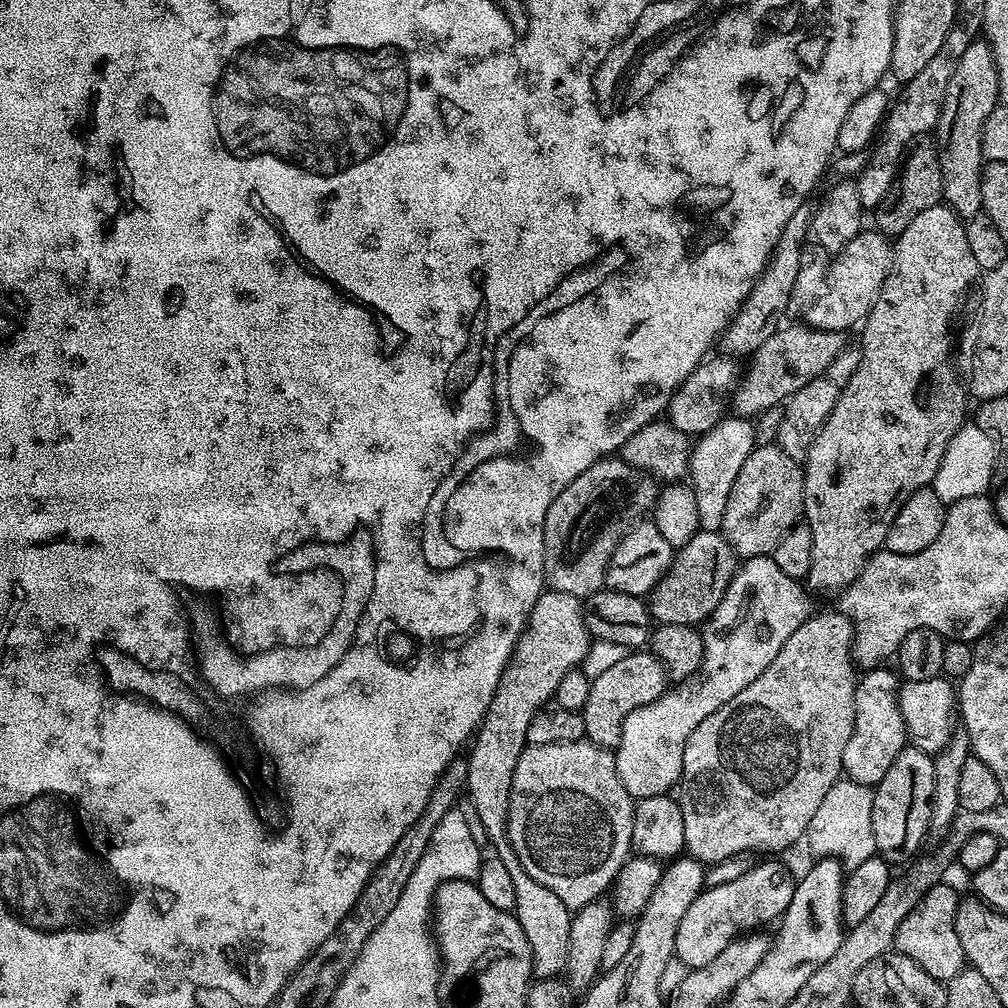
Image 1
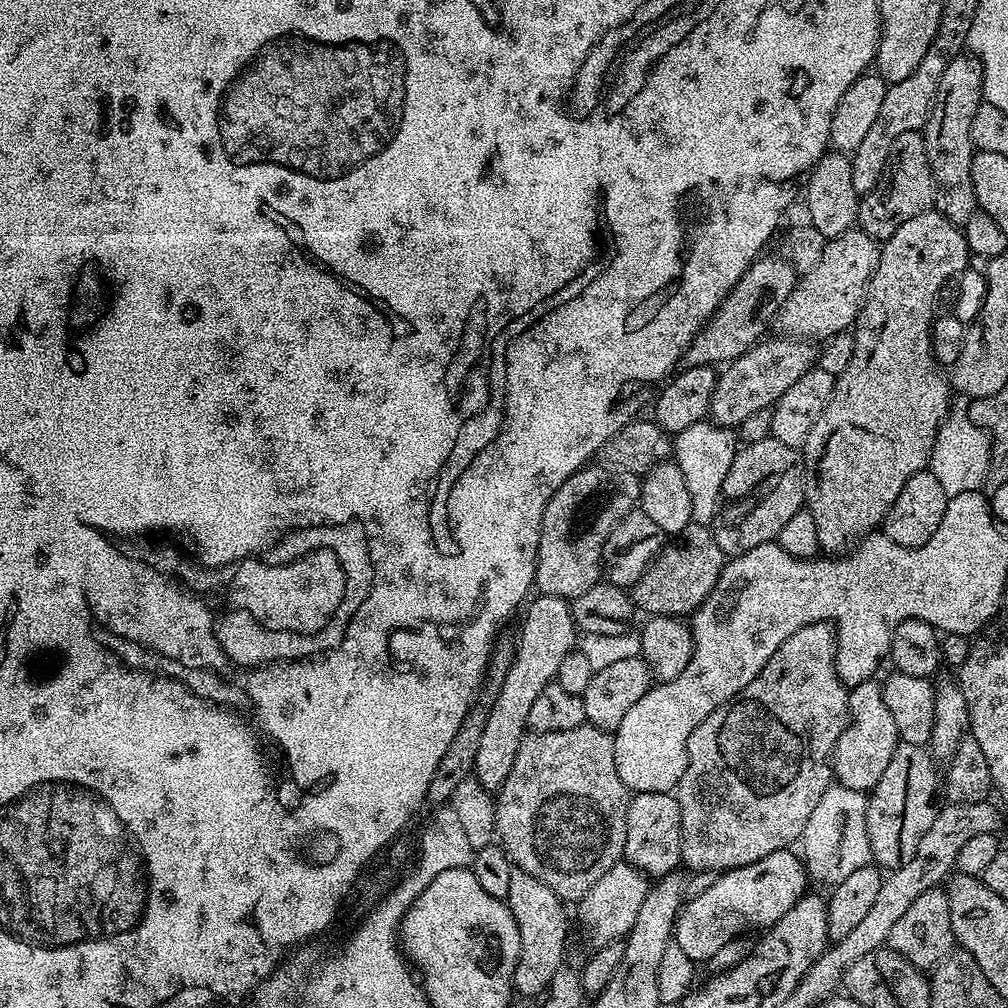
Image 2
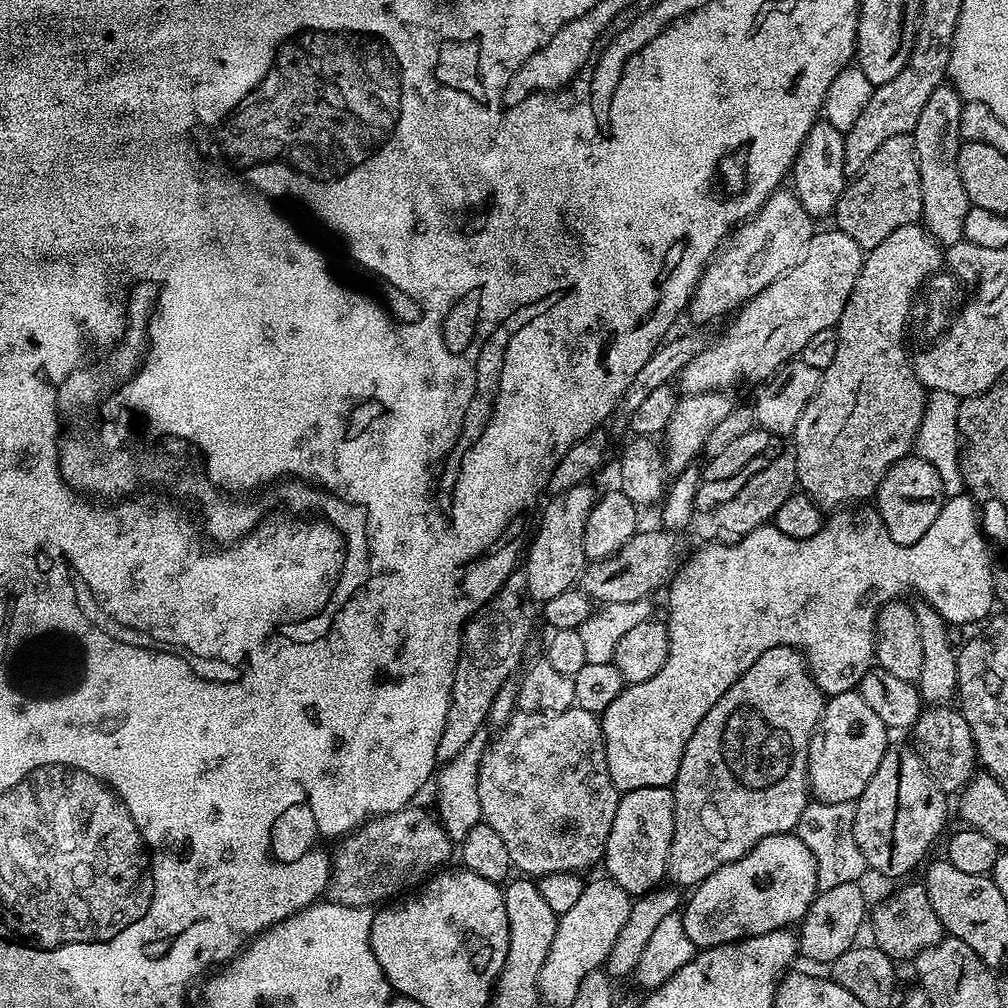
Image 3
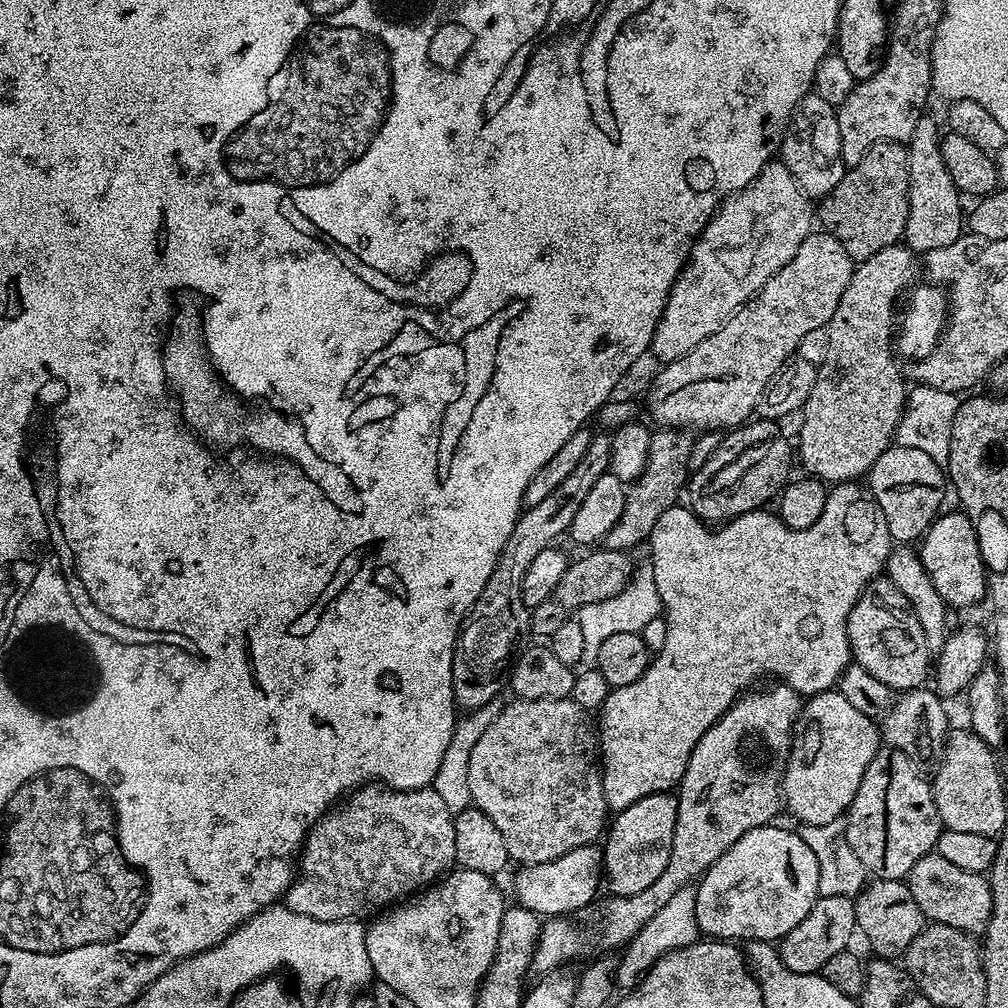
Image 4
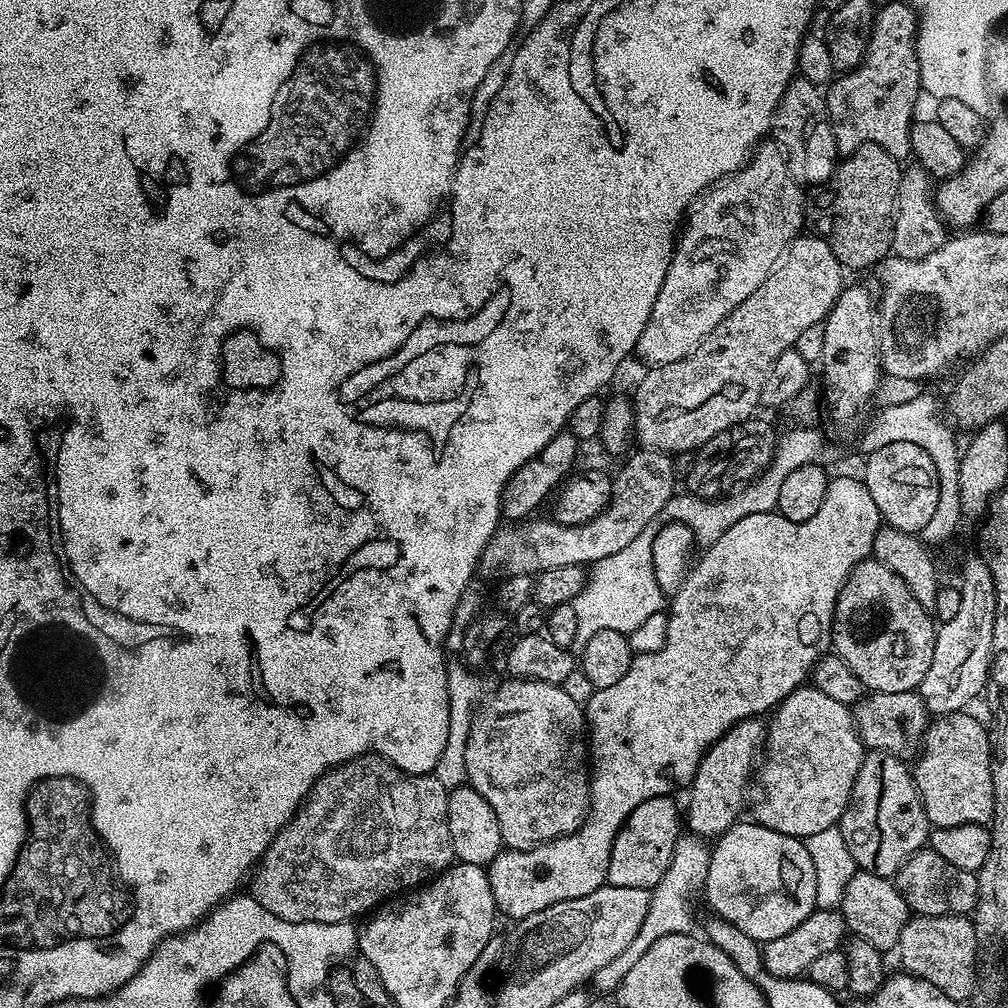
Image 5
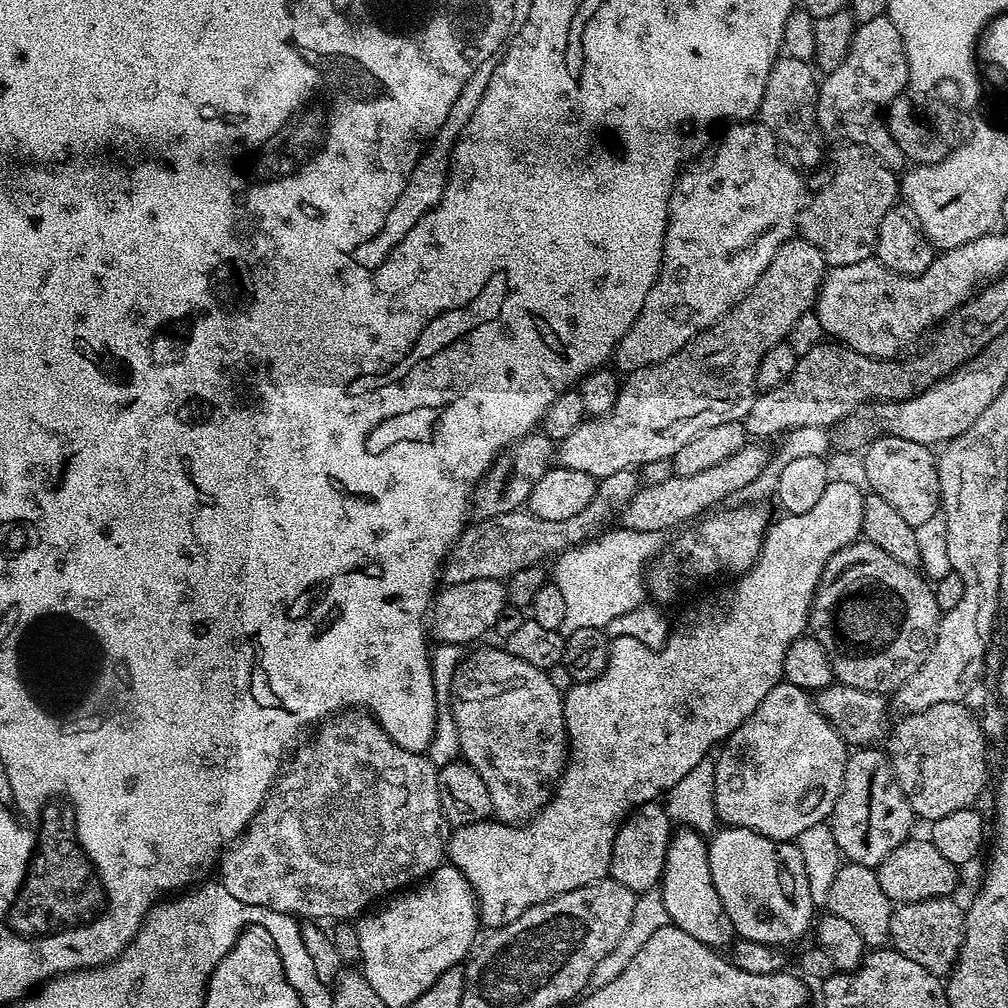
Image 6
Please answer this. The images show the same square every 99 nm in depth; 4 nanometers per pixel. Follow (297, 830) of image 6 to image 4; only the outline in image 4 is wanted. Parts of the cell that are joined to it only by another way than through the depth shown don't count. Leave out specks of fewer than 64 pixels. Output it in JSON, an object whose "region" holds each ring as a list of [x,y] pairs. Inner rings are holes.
{"region":[[[369,782],[355,789],[343,802],[329,808],[315,824],[309,827],[308,835],[305,836],[302,847],[298,852],[298,875],[293,879],[288,891],[284,893],[282,904],[283,907],[289,908],[294,914],[306,914],[306,918],[318,918],[322,922],[360,920],[365,918],[364,916],[369,915],[368,917],[371,917],[373,914],[411,897],[413,894],[419,893],[433,882],[439,881],[455,864],[454,814],[446,806],[446,802],[442,802],[442,798],[431,786],[415,788],[409,792],[399,792],[398,789],[387,787],[379,782]]]}

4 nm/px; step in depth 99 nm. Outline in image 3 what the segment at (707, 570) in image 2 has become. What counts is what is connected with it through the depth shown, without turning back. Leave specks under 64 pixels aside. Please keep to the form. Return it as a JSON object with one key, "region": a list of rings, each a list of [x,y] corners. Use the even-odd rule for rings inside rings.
{"region":[[[637,531],[630,543],[616,555],[606,560],[591,561],[585,567],[582,577],[582,591],[585,595],[600,606],[638,603],[647,601],[648,595],[658,591],[660,587],[663,589],[665,586],[671,585],[682,567],[679,540],[681,537],[675,531],[659,531]]]}

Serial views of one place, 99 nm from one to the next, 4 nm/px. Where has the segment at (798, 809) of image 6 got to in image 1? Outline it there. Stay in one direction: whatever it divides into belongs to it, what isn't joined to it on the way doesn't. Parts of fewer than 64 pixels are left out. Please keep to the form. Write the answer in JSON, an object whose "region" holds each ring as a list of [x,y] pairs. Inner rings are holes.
{"region":[[[888,666],[869,668],[857,679],[854,698],[854,730],[846,742],[843,775],[856,783],[878,785],[886,778],[886,770],[894,766],[894,758],[909,743],[908,731],[900,709],[902,680]]]}

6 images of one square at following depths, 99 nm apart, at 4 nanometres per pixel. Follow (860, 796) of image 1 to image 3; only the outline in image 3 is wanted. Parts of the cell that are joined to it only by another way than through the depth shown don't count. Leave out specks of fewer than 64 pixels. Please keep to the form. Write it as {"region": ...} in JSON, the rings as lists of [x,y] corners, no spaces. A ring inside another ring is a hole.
{"region":[[[814,800],[804,809],[802,817],[796,823],[795,835],[814,854],[816,883],[821,891],[842,886],[843,883],[861,881],[864,872],[867,873],[865,856],[858,849],[854,838],[855,813],[853,803],[822,803]]]}

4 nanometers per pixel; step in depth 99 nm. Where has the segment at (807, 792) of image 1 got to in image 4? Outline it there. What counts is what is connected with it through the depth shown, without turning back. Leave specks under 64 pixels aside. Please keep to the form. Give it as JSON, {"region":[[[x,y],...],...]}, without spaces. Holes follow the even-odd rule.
{"region":[[[783,682],[773,683],[773,688],[765,692],[753,691],[751,694],[741,695],[739,700],[732,703],[717,720],[698,738],[694,750],[688,759],[688,765],[684,776],[678,785],[678,818],[676,819],[676,837],[670,850],[670,862],[666,862],[666,870],[658,874],[658,882],[654,886],[646,886],[642,894],[630,894],[629,896],[612,896],[604,904],[604,909],[589,922],[588,928],[584,924],[575,924],[572,918],[548,918],[541,923],[540,937],[536,943],[536,956],[545,964],[545,969],[556,970],[561,967],[563,960],[572,960],[575,956],[593,955],[592,947],[597,944],[600,950],[623,949],[670,902],[670,897],[676,894],[680,888],[689,887],[693,882],[708,871],[708,867],[742,834],[746,834],[755,828],[762,828],[765,824],[773,823],[776,815],[782,812],[782,781],[784,779],[784,767],[788,765],[788,752],[792,749],[792,737],[796,726],[796,720],[800,717],[802,697],[794,691],[789,684]]]}

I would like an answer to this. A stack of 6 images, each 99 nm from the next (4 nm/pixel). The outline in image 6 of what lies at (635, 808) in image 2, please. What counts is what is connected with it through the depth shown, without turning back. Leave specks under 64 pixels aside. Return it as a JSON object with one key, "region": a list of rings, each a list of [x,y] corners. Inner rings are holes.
{"region":[[[663,803],[643,804],[641,808],[635,809],[616,832],[614,850],[608,867],[611,879],[622,882],[622,886],[637,894],[653,891],[664,875],[666,850],[672,840],[673,831],[674,822],[668,817]]]}

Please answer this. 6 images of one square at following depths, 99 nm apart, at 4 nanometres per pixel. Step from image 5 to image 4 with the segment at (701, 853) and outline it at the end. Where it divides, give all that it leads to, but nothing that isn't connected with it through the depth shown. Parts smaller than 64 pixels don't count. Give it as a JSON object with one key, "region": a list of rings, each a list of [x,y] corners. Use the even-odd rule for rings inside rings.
{"region":[[[689,886],[680,888],[676,894],[671,895],[670,902],[638,930],[638,934],[627,944],[616,962],[615,987],[620,990],[631,990],[639,984],[645,974],[652,969],[654,962],[662,958],[668,952],[673,952],[679,948],[685,948],[697,943],[701,939],[702,933],[698,926],[696,917],[696,890]]]}

